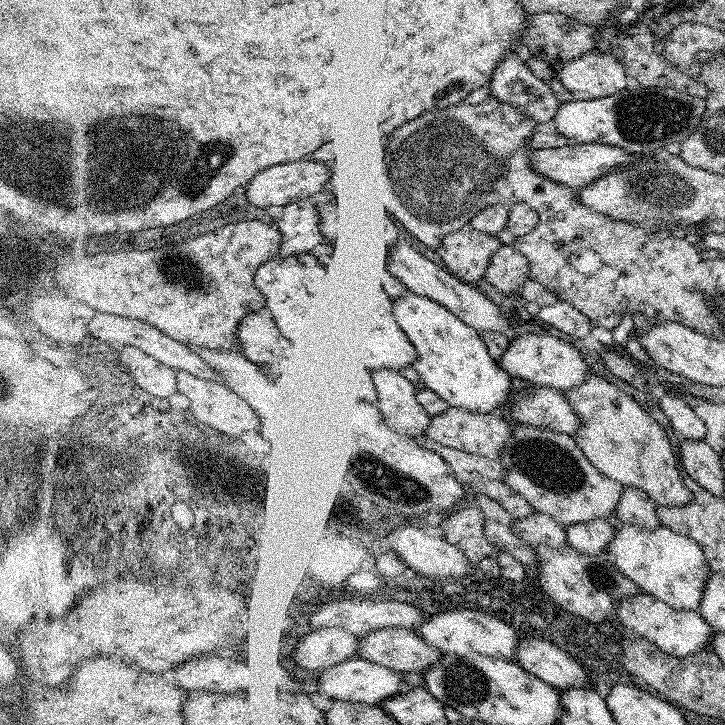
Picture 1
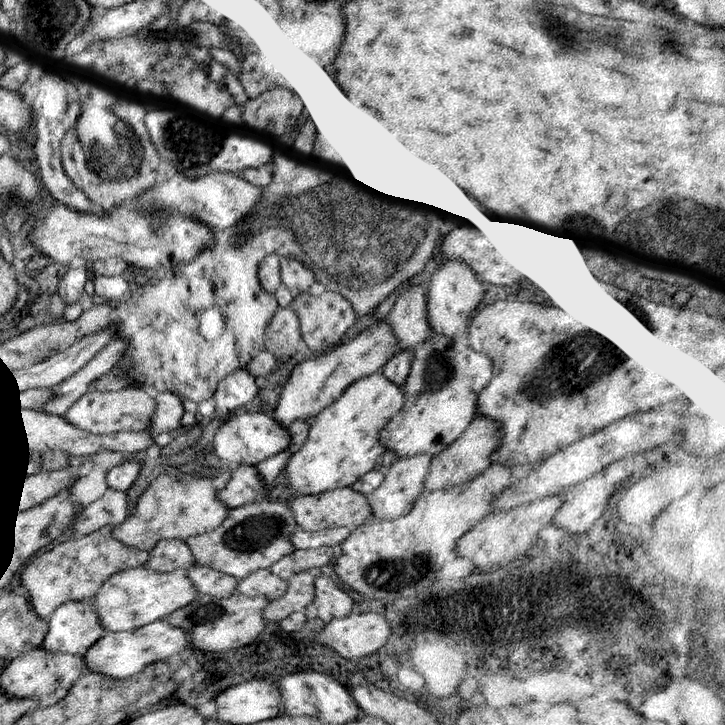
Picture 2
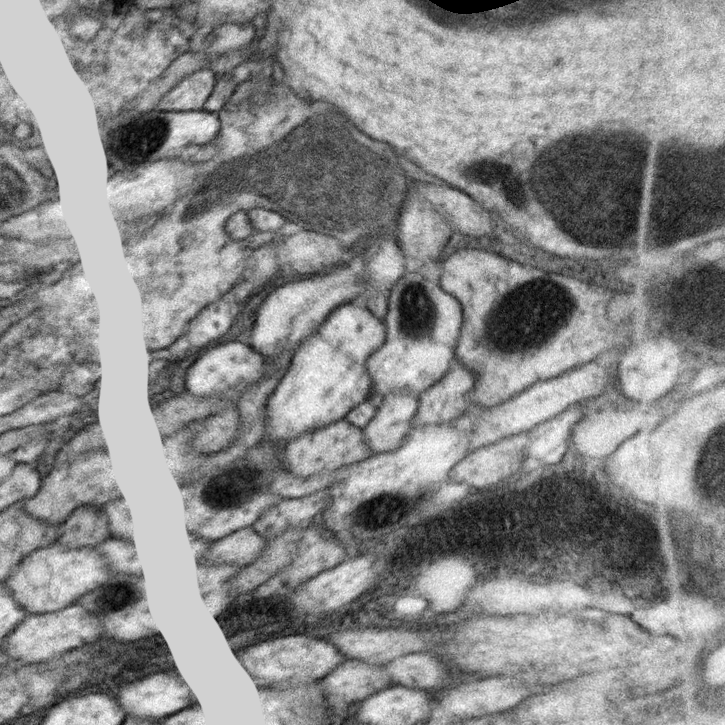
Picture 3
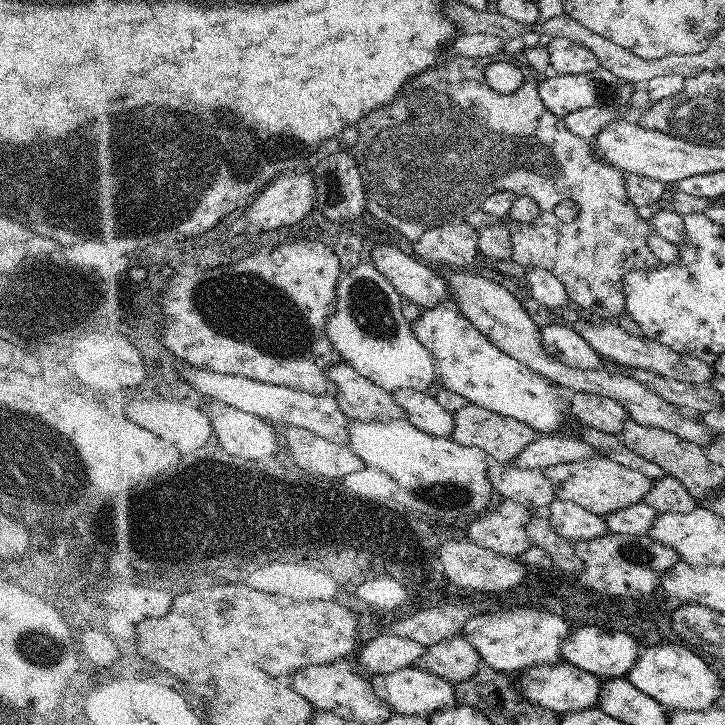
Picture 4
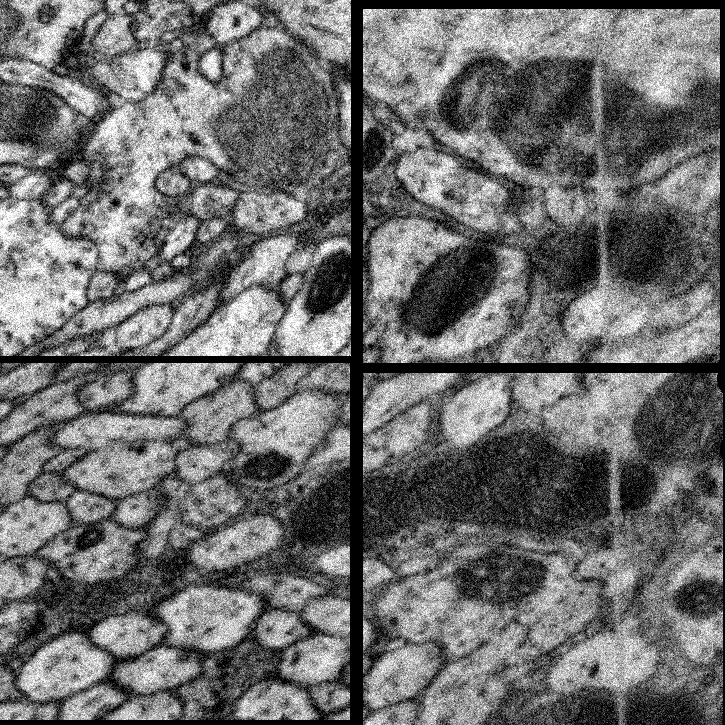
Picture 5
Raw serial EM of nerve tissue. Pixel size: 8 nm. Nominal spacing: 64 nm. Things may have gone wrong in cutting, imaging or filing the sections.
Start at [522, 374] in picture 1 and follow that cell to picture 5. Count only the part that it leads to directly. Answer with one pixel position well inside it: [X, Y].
[140, 330]

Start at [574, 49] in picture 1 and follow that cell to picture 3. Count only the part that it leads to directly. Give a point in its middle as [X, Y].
[225, 39]

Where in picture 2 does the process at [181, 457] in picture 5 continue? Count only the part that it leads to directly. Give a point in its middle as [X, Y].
[303, 559]

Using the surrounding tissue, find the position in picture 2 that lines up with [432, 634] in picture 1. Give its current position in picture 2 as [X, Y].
[355, 711]

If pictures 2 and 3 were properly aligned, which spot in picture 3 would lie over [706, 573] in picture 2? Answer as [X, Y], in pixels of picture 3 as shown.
[673, 495]

